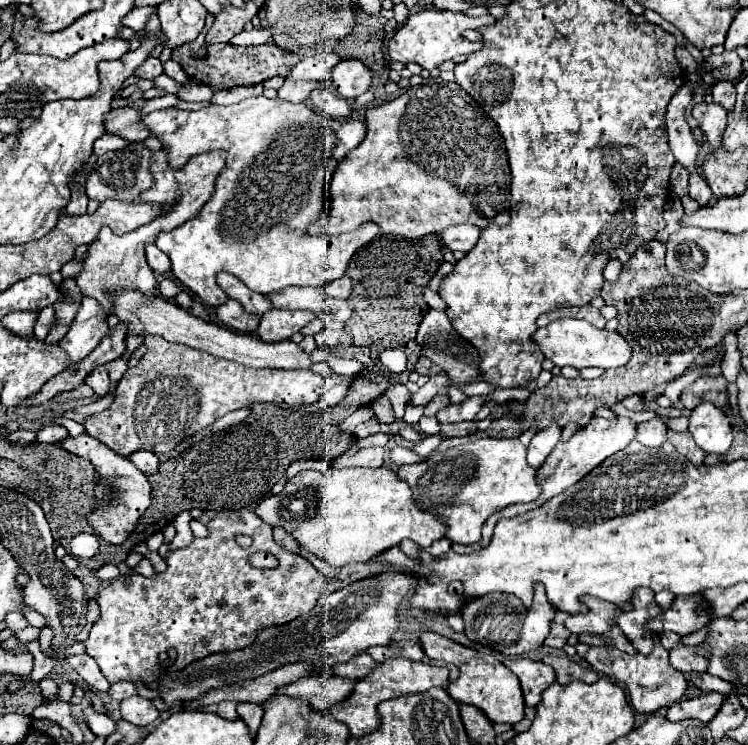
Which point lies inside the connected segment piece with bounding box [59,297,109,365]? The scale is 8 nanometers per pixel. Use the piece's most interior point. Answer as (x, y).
(88, 328)

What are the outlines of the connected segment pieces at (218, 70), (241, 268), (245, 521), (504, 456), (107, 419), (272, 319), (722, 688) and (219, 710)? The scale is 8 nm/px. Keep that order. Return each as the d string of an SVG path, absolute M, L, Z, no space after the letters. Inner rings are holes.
M207 15L207 21L193 43L185 43L185 45L175 47L171 53L171 59L177 61L185 73L195 81L195 83L203 83L209 85L213 91L221 91L221 89L231 89L231 87L241 87L241 85L257 85L263 83L271 77L287 77L291 73L291 69L295 67L295 63L299 61L299 57L291 51L285 51L277 45L255 45L255 47L237 47L231 43L217 43L209 47L209 55L207 59L199 59L195 61L191 55L205 43L205 33L207 29L213 25L213 15Z
M253 97L229 107L209 105L201 111L179 111L169 107L149 113L143 123L147 125L151 135L161 141L171 169L181 169L197 153L227 153L225 167L215 181L215 193L201 209L201 213L169 233L159 233L155 243L163 253L169 255L173 275L195 295L199 295L207 305L219 307L227 301L227 295L217 287L215 281L215 275L219 271L235 275L251 291L263 295L285 289L289 285L323 287L325 283L343 277L353 253L369 243L377 235L375 231L379 231L375 225L371 233L349 233L339 237L311 237L307 233L309 223L316 221L325 210L329 197L327 187L339 161L347 151L351 151L365 139L365 121L337 121L311 111L303 103L295 105L285 99Z
M239 511L215 517L207 525L207 529L209 529L207 539L193 539L193 543L187 549L167 553L165 557L167 571L155 573L155 577L141 577L137 573L119 577L99 593L97 603L101 607L101 617L91 627L85 647L87 655L91 655L97 661L101 673L109 683L131 681L141 683L145 687L153 687L161 671L177 673L195 659L203 659L213 653L245 649L251 645L251 641L257 639L257 633L261 629L285 625L287 621L293 621L309 613L315 607L317 599L329 593L327 579L307 559L279 547L273 541L273 529L265 521L259 521L259 517L253 511ZM237 535L249 535L253 539L253 545L249 549L243 549L235 541ZM253 551L267 551L275 555L279 559L279 565L275 569L251 567L247 563L247 557ZM167 649L175 649L177 659L173 661L173 665L161 669L157 655Z
M477 439L465 443L463 447L453 447L439 457L425 463L403 465L397 475L413 491L413 501L419 509L437 515L445 525L445 537L471 545L481 541L481 525L493 513L505 509L511 503L529 503L539 495L535 485L535 469L527 465L527 447L519 439L499 441L499 439Z
M147 335L145 345L147 353L125 371L111 407L83 423L89 435L123 457L139 449L159 455L169 453L185 437L209 429L225 413L253 403L311 405L321 397L319 385L323 377L311 369L253 369L163 341L163 337L155 335Z
M269 309L263 313L257 335L263 341L275 343L275 341L285 341L291 335L299 333L307 323L315 319L315 313L309 311L281 311L281 309Z
M691 673L691 681L701 689L701 691L715 691L715 693L721 693L721 695L727 695L731 693L731 685L719 677L711 677L709 673Z
M221 701L221 703L217 703L217 705L209 705L207 709L203 709L203 711L211 711L211 713L217 713L217 715L221 715L223 719L237 719L239 715L237 715L237 703L235 701Z

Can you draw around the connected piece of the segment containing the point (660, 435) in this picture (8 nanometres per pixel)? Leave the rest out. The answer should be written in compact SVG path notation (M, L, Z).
M651 419L637 425L637 441L647 447L661 447L667 441L667 427L661 419Z

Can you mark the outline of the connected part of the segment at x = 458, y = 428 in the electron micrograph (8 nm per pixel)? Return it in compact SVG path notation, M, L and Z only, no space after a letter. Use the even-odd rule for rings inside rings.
M459 423L459 425L443 425L439 435L441 437L465 437L477 431L477 423Z

